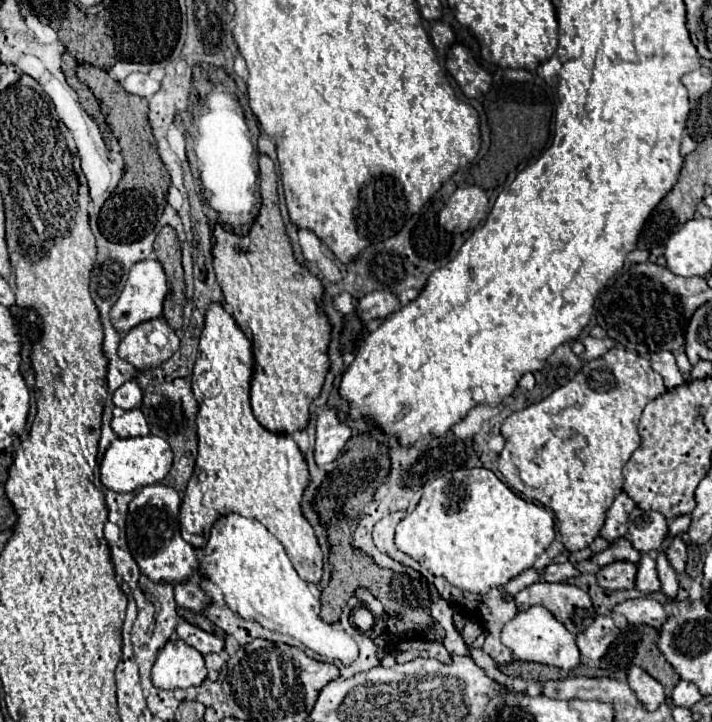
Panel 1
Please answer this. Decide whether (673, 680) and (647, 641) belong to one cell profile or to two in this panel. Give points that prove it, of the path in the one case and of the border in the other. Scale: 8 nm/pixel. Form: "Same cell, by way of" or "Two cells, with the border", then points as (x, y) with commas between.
Same cell, by way of (649, 657)

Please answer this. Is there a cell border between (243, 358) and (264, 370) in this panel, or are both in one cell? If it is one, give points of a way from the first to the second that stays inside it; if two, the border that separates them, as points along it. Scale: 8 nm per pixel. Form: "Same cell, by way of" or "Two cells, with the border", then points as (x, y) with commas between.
Two cells, with the border (225, 307), (231, 313), (238, 327), (247, 335), (253, 347), (254, 374), (253, 381), (250, 383), (250, 401), (253, 414), (261, 425)

